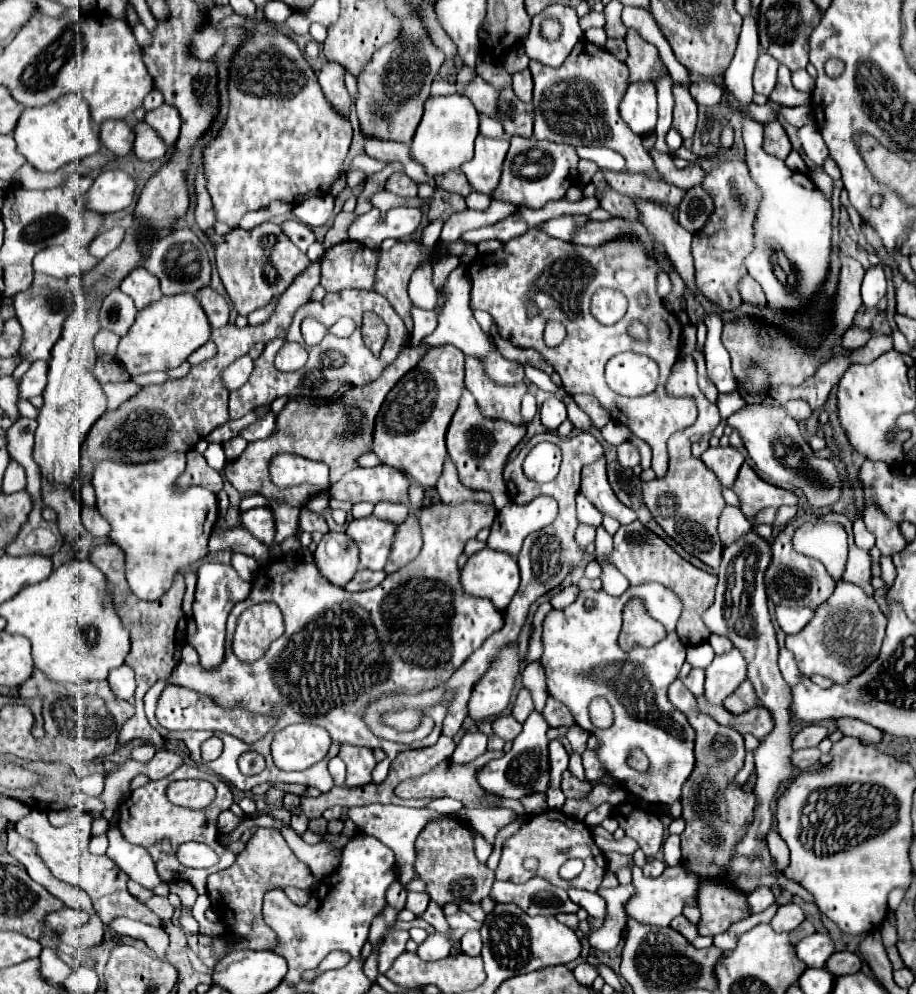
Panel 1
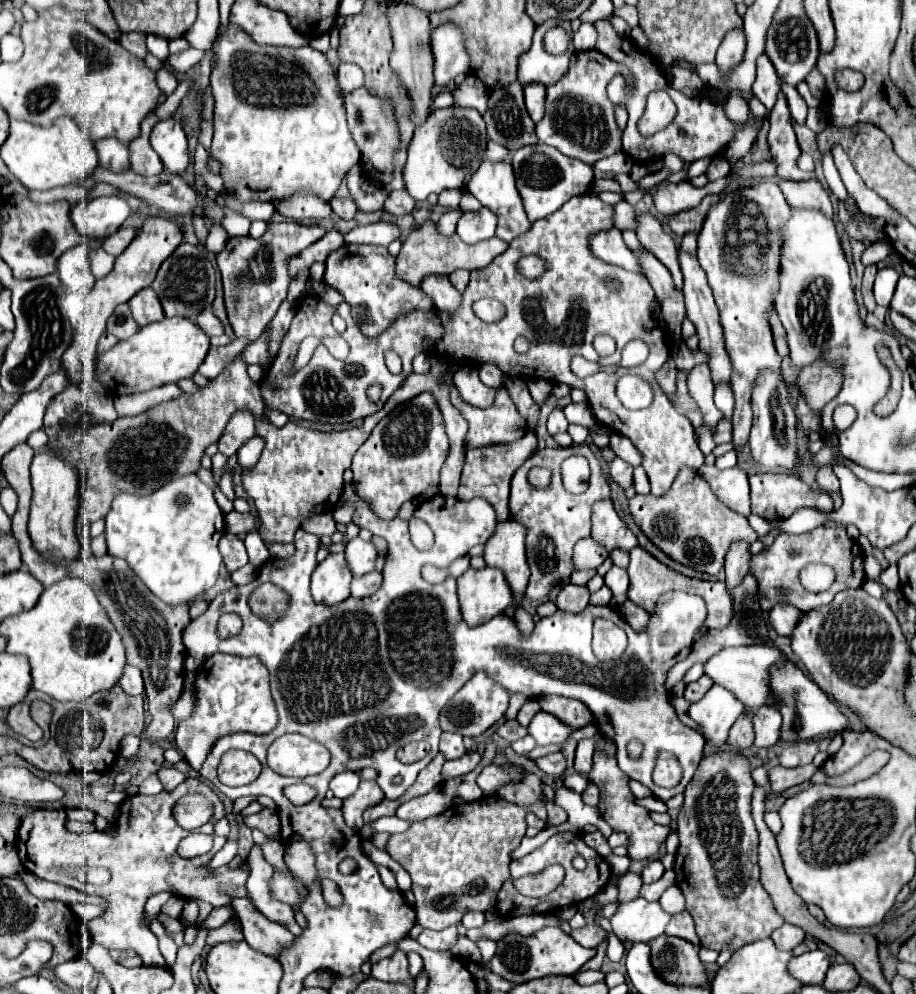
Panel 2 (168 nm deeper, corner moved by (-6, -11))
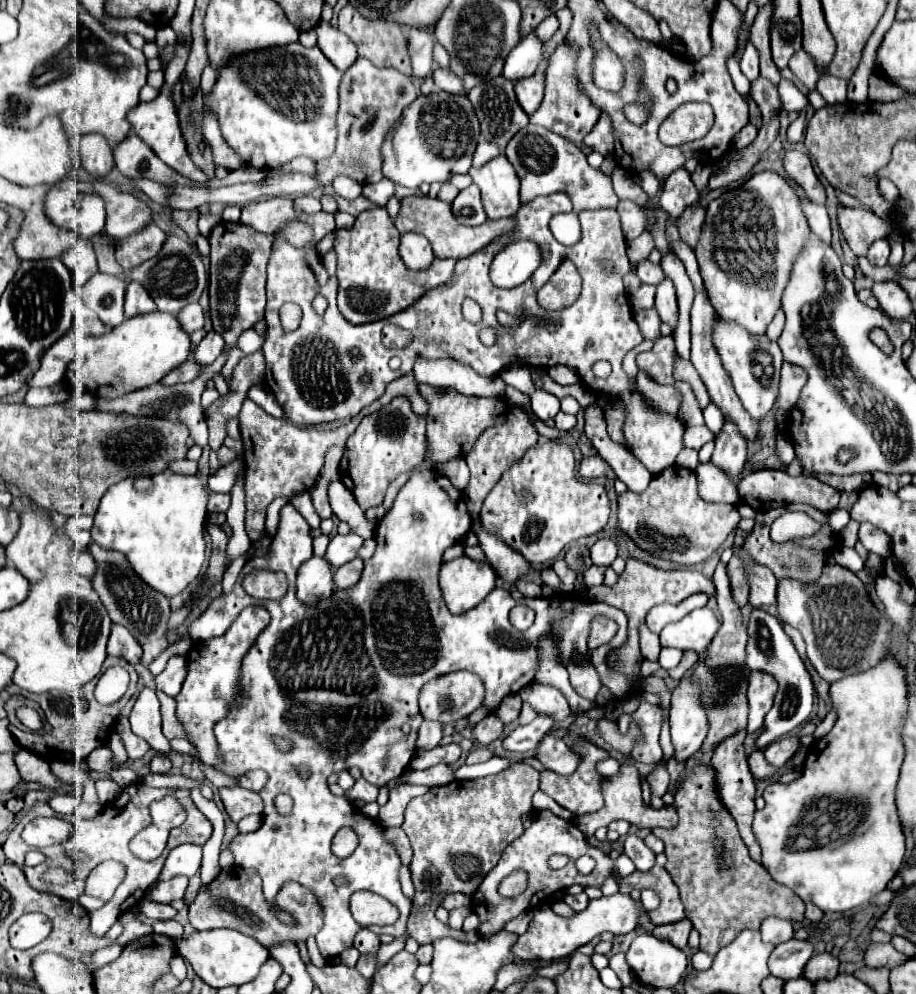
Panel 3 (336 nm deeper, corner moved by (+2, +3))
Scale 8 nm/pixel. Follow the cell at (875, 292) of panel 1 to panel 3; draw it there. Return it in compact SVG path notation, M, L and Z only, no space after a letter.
M887 240L875 242L875 244L871 246L867 258L869 258L869 262L871 262L873 266L885 266L885 264L887 264L887 258L889 258L889 244L887 244Z

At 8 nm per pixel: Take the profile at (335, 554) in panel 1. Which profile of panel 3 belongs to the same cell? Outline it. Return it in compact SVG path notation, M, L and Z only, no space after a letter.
M319 556L309 558L297 572L297 598L305 604L315 604L329 598L335 590L333 566Z

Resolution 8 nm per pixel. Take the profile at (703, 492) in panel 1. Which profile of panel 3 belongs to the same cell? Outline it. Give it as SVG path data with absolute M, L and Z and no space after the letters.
M669 466L661 474L653 476L651 484L647 486L645 492L635 494L627 490L625 494L619 496L619 528L635 540L637 546L641 546L645 552L673 560L683 566L693 566L703 560L707 560L711 554L717 552L717 548L727 540L727 536L737 528L741 516L735 504L711 504L699 498L697 494L697 478L691 470L683 466Z

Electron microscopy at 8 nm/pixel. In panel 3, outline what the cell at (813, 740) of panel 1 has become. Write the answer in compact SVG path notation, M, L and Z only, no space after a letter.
M789 734L789 736L783 736L783 738L775 740L775 742L771 742L765 748L765 758L773 766L785 766L795 756L797 750L799 750L799 736L797 734Z

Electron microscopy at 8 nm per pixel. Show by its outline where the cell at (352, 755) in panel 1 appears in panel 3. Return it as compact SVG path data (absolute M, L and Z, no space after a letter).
M359 778L349 790L345 790L345 796L349 800L363 800L363 802L375 802L377 800L377 786L367 782L365 778Z

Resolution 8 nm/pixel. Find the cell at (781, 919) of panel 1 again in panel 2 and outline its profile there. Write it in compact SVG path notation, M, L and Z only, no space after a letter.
M783 924L781 928L777 928L773 934L771 934L771 940L775 942L775 946L779 950L793 950L795 946L799 946L805 938L805 932L799 928L799 926L793 926L793 924Z

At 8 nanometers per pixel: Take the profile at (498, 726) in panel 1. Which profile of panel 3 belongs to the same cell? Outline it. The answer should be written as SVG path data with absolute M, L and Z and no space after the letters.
M511 694L511 696L507 696L507 698L499 704L499 708L495 710L495 716L497 716L503 724L511 724L511 722L517 720L519 712L521 712L521 698L519 698L519 694Z

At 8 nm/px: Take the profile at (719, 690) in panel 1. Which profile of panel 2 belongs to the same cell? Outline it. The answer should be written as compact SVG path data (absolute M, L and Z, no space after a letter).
M713 684L709 692L689 708L689 716L703 730L707 744L717 750L727 742L729 728L743 712L743 702L735 698L727 688Z

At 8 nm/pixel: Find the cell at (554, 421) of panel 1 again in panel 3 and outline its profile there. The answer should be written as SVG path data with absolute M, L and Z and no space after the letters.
M533 388L533 390L529 392L529 398L531 398L531 408L533 408L533 412L535 412L543 422L557 416L557 412L559 412L559 398L555 398L553 394L549 394L549 392L545 392L545 390Z

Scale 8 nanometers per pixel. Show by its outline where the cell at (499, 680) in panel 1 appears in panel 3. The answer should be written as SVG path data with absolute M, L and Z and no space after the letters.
M451 672L443 678L435 678L419 692L419 708L425 720L453 722L467 718L481 708L485 698L485 686L473 672Z

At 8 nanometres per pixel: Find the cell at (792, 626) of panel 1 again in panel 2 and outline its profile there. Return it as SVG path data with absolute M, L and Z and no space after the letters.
M775 604L775 608L769 610L769 622L773 630L781 636L791 636L799 618L801 612L797 608L791 608L791 604Z

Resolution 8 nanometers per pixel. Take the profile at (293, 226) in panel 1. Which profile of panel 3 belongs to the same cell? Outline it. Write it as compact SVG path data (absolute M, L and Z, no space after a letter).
M179 42L179 48L177 48L177 54L175 58L171 60L171 64L165 68L165 84L159 92L159 96L153 100L153 102L143 102L143 104L137 104L131 114L127 114L127 120L131 122L133 126L133 132L151 146L151 150L167 164L171 166L177 174L189 178L189 180L195 180L195 182L207 182L207 176L191 162L189 154L187 154L187 148L185 148L185 138L181 134L181 126L179 126L179 118L177 118L177 108L175 108L175 102L173 102L173 88L175 84L179 82L181 78L181 72L185 68L185 62L187 62L187 56L189 56L189 50L181 46Z

